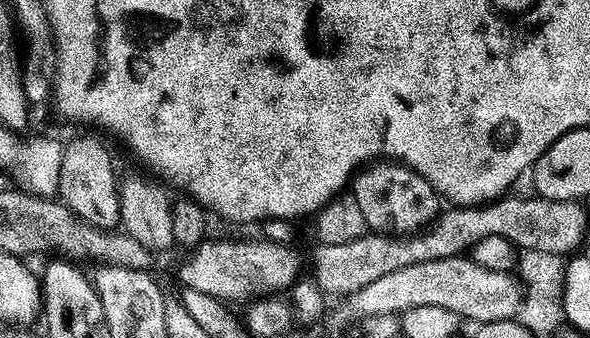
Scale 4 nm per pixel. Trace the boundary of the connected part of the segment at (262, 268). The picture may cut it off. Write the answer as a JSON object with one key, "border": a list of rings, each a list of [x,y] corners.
{"border":[[[211,240],[197,245],[192,256],[180,268],[181,285],[198,290],[198,294],[210,294],[225,302],[272,298],[280,291],[291,289],[298,280],[300,256],[292,248],[276,240]]]}

